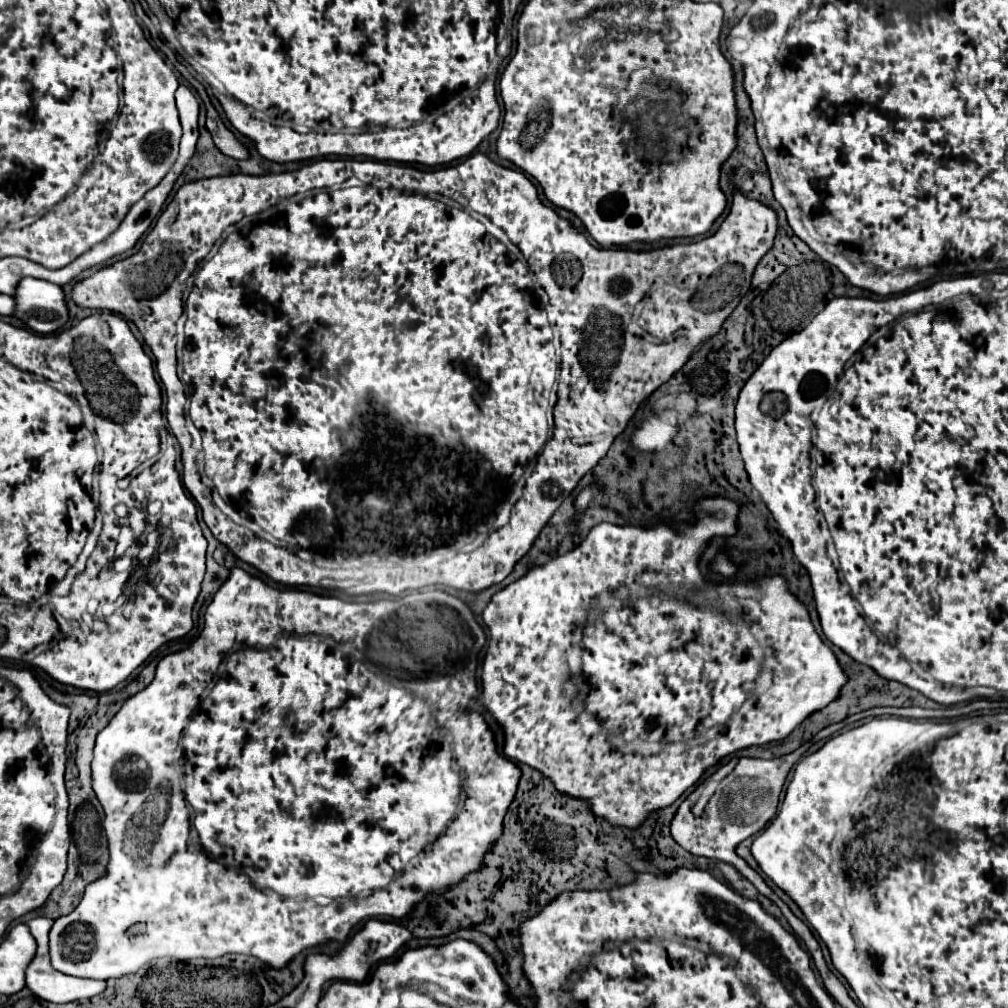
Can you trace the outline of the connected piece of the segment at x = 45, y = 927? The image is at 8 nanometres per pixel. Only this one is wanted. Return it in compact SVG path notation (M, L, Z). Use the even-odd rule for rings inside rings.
M38 916L38 918L32 918L28 922L30 926L30 932L32 936L36 938L38 942L38 952L34 956L34 962L30 962L28 970L26 970L26 988L32 990L32 994L36 994L38 998L42 1000L48 1000L48 1002L54 1002L54 1004L66 1004L66 1002L74 1002L74 1000L84 1000L84 998L92 998L92 996L98 996L106 990L106 980L92 980L92 978L76 978L76 976L68 976L68 974L62 974L58 970L54 970L50 966L50 954L48 954L48 932L52 928L54 920L52 918L46 918L46 916Z

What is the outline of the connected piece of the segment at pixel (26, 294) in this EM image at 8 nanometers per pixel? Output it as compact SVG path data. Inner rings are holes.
M22 278L16 288L16 314L38 334L52 334L68 322L68 302L62 286L38 280Z

